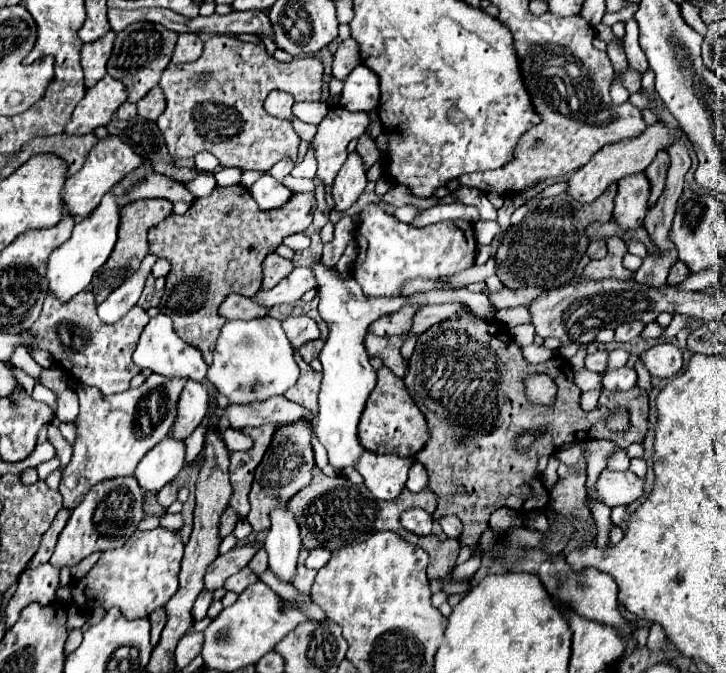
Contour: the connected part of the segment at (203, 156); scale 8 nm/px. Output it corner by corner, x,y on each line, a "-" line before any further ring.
198,153
194,157
194,161
196,161
196,167
200,171
212,171
212,169
216,169
220,165
220,161
212,153

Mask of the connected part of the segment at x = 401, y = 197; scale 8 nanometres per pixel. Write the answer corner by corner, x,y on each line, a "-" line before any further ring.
392,183
390,191
382,199
394,207
402,207
402,205
410,203
410,205
416,205
418,209
428,209
438,203
438,199
420,199
420,197
414,197
414,193
410,195
410,191
400,183

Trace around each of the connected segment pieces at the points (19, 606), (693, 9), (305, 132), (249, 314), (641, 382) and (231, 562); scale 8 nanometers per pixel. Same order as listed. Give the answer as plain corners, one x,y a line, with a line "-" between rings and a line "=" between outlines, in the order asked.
42,563
38,567
28,567
18,581
18,589
6,607
6,627
10,629
20,617
20,611
32,601
50,605
56,599
56,589
60,585
60,569
=
682,1
682,3
680,3
680,11
682,17
684,17
684,21
686,21
688,25
692,25
700,35
708,33
708,25
700,19
700,11
698,11
696,5
692,5
690,1
=
293,117
291,119
291,123
294,127
294,130
296,131
296,133
298,133
298,136
301,138
302,141
310,142
316,134
316,126
302,122
297,117
=
236,293
228,295
218,307
218,315
226,319
252,319
252,317
264,317
266,313
268,313
266,307
260,307
248,297
=
640,360
636,362
634,369
638,375
637,385
649,395
653,389
651,375
=
242,545
236,549
230,549
226,555
218,555
216,561
208,567
204,575
204,591
216,591
224,587
224,581
238,573
242,567
248,565
252,555
256,553
256,547
252,545

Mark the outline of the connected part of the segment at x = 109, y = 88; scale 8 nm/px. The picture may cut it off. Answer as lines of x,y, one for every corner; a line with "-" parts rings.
110,75
102,77
94,87
86,89
84,99
76,105
70,123
66,125
68,135
86,135
96,127
106,125
116,109
128,99
128,89
122,81

